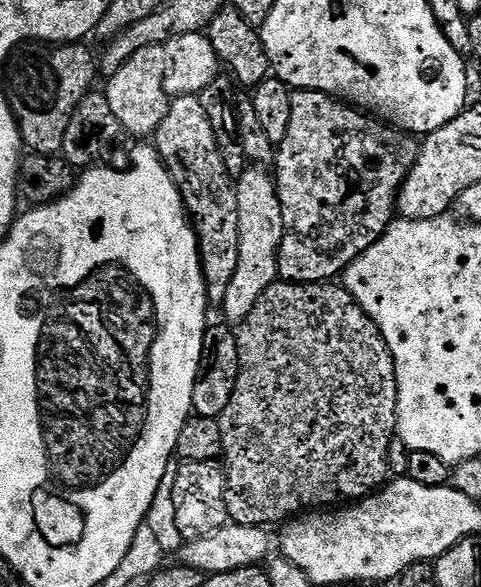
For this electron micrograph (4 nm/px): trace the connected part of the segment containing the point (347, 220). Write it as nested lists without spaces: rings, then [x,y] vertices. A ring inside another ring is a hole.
[[[313,89],[295,90],[290,127],[286,131],[286,139],[282,139],[275,150],[274,180],[284,216],[284,238],[278,259],[279,280],[306,285],[339,278],[348,264],[365,253],[392,224],[400,187],[408,178],[408,172],[416,166],[420,146],[421,142],[413,134],[403,132],[327,93]]]

